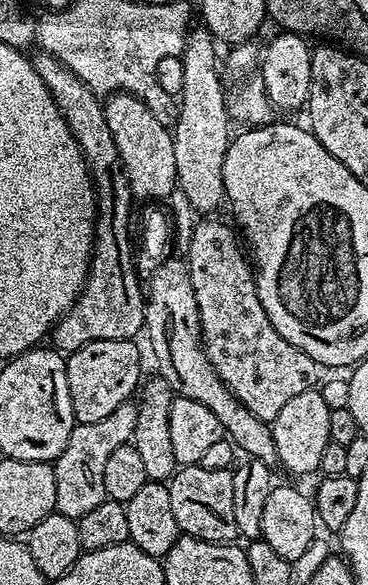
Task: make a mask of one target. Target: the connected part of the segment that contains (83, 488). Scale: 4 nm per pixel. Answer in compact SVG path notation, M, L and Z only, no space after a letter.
M129 400L120 407L116 407L116 411L112 411L112 415L99 419L97 423L75 424L72 435L68 435L68 443L64 447L64 451L60 451L60 455L52 462L56 475L56 503L54 507L57 512L62 513L65 517L77 519L88 515L88 511L92 511L92 507L100 507L100 503L107 500L104 491L104 467L108 464L112 451L116 451L116 447L127 444L133 438L137 414L137 404L133 400Z

